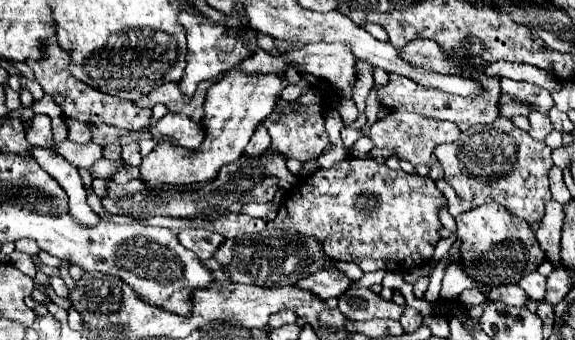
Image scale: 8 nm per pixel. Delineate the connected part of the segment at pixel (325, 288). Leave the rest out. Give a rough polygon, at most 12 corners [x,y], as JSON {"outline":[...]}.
{"outline":[[337,268],[319,270],[297,282],[325,300],[345,294],[355,280]]}

